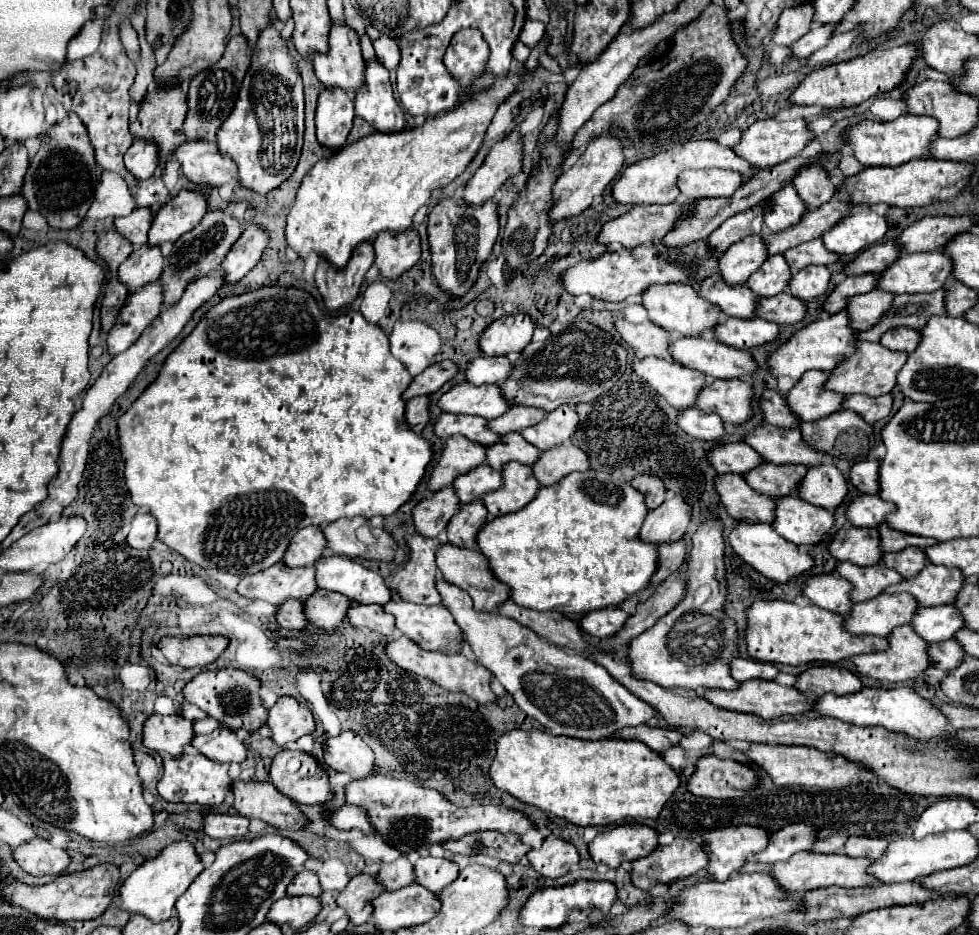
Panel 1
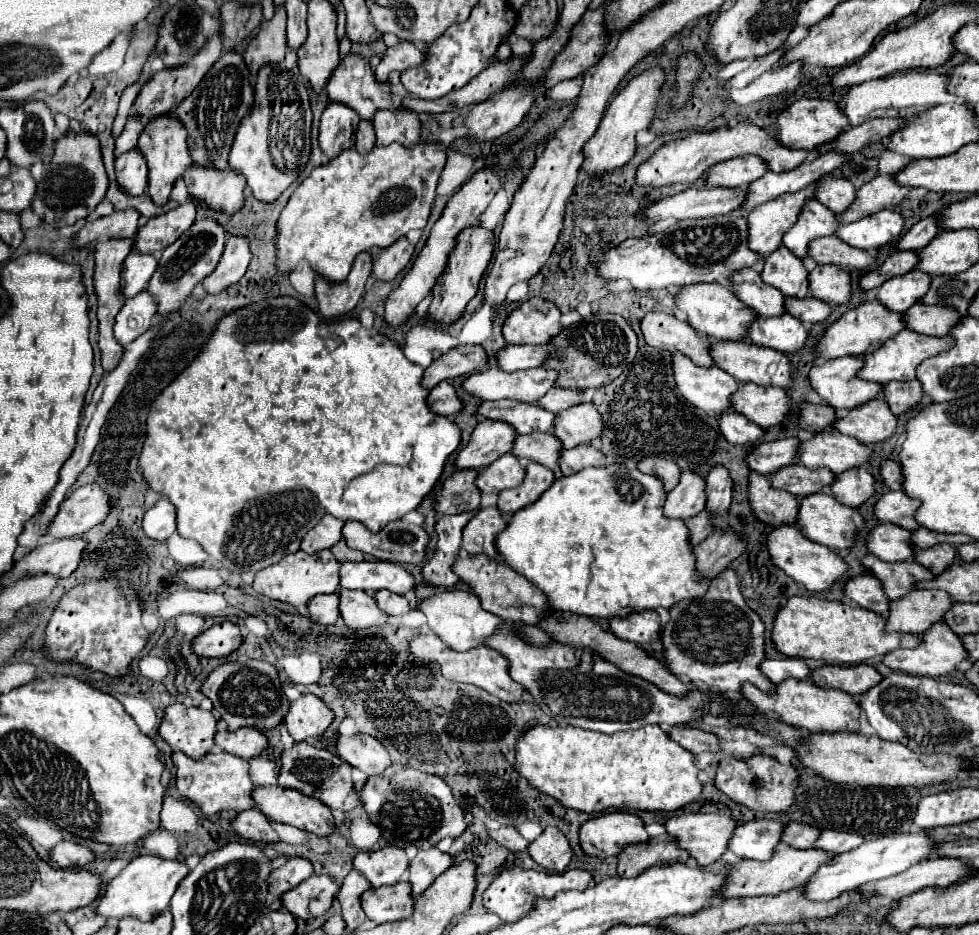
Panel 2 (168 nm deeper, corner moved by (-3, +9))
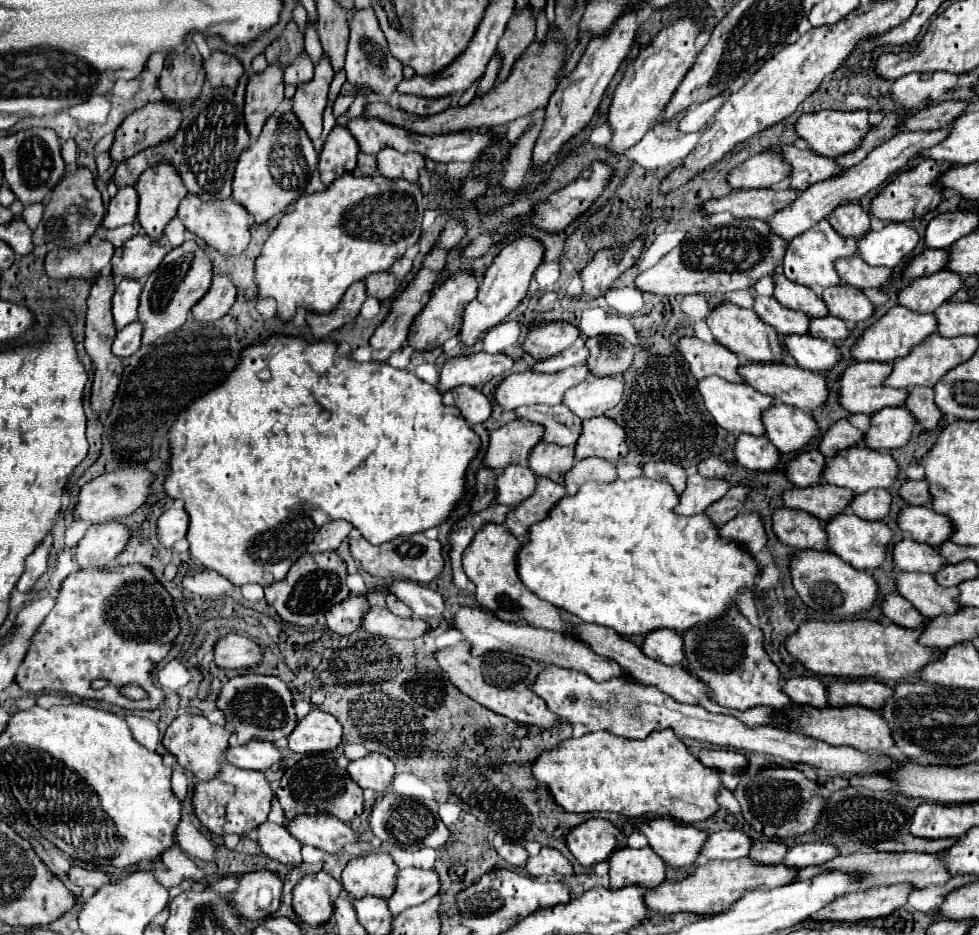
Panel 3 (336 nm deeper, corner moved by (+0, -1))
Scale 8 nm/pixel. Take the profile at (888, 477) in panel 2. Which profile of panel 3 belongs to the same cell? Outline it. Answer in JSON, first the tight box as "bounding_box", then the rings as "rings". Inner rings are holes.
{"bounding_box":[899,480,929,506],"rings":[[[905,480],[903,486],[899,488],[899,496],[907,504],[917,504],[917,506],[927,506],[929,504],[929,492],[927,492],[927,482],[925,480]]]}

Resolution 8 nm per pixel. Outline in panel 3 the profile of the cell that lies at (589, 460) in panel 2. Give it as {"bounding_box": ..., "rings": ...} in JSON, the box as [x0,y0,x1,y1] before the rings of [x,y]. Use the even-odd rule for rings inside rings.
{"bounding_box":[565,458,617,494],"rings":[[[583,458],[565,474],[565,488],[569,494],[575,494],[579,490],[579,486],[587,480],[613,482],[613,480],[617,480],[617,470],[607,460]]]}

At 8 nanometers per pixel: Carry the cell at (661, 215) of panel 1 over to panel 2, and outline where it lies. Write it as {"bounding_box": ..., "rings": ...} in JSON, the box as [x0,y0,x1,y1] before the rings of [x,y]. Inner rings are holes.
{"bounding_box":[644,188,748,220],"rings":[[[688,188],[676,196],[664,198],[660,202],[652,204],[650,208],[646,208],[644,218],[684,220],[684,218],[706,218],[706,216],[716,216],[716,214],[728,214],[728,212],[740,208],[740,204],[744,204],[744,192],[748,192],[748,190],[740,190],[740,188]]]}

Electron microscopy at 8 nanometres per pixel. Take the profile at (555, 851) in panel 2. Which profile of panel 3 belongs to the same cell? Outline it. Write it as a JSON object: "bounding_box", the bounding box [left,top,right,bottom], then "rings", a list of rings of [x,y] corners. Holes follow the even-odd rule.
{"bounding_box":[525,848,573,876],"rings":[[[541,848],[537,856],[531,856],[527,860],[525,868],[531,876],[565,876],[573,872],[569,860],[555,848]]]}

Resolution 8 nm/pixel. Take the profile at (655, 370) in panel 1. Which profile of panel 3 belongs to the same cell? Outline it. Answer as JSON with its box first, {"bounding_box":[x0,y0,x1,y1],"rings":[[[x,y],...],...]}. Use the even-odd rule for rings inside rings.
{"bounding_box":[695,376,773,436],"rings":[[[709,376],[709,378],[703,378],[697,382],[697,388],[695,388],[701,398],[703,398],[703,404],[705,404],[705,410],[713,416],[713,420],[729,430],[731,434],[753,434],[753,436],[759,436],[763,434],[763,424],[761,424],[761,412],[773,404],[773,398],[767,398],[765,394],[759,394],[757,390],[753,390],[751,386],[747,384],[733,384],[733,382],[725,382],[723,378],[717,378],[717,376]]]}

